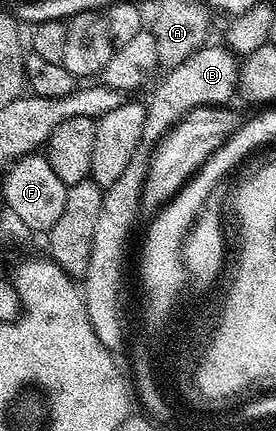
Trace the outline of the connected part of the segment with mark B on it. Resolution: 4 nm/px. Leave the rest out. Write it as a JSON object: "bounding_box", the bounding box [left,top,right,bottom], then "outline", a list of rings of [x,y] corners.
{"bounding_box":[83,44,238,351],"outline":[[[206,44],[204,49],[195,51],[191,59],[183,59],[179,67],[168,70],[164,74],[165,78],[162,76],[152,86],[153,94],[150,95],[149,101],[144,102],[147,119],[143,119],[143,135],[139,139],[139,147],[135,147],[135,155],[131,155],[131,163],[127,163],[127,168],[120,173],[119,179],[104,186],[103,207],[99,207],[99,223],[95,223],[95,235],[91,239],[91,259],[87,263],[83,278],[83,296],[91,327],[99,343],[103,343],[107,350],[117,351],[125,341],[125,325],[121,322],[123,308],[114,304],[117,270],[126,268],[127,265],[125,244],[128,243],[129,232],[137,221],[141,192],[153,149],[192,109],[201,106],[224,106],[228,102],[225,100],[237,93],[238,58],[230,53],[224,44],[213,44]]]}

